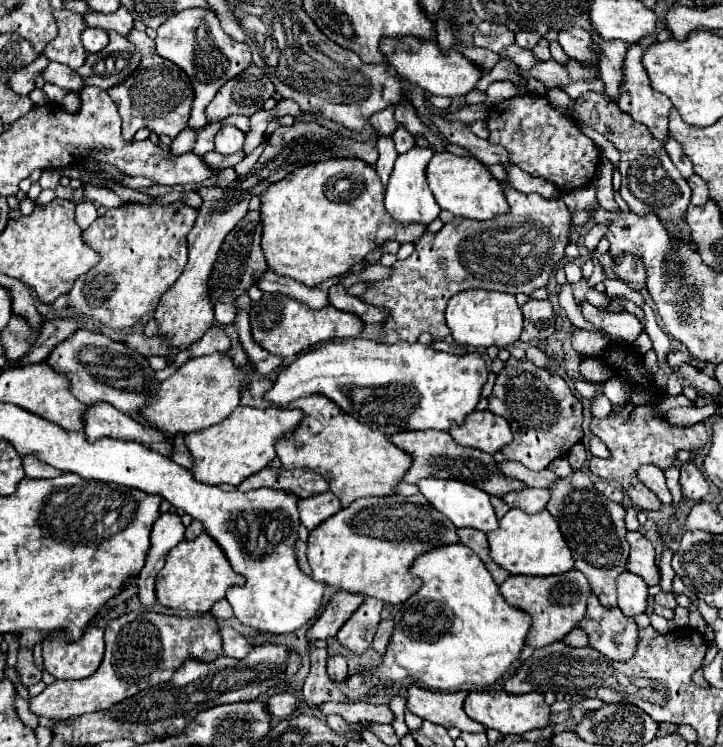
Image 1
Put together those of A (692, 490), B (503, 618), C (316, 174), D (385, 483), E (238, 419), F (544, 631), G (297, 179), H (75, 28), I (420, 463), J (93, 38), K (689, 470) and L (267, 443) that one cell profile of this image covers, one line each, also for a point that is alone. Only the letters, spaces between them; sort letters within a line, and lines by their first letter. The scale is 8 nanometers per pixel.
A K
B
C G
D
E L
F
H
I
J

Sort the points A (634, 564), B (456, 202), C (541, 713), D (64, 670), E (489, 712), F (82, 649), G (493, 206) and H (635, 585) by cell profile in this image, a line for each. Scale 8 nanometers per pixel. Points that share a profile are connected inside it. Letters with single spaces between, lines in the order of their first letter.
A
B G
C E
D F
H

